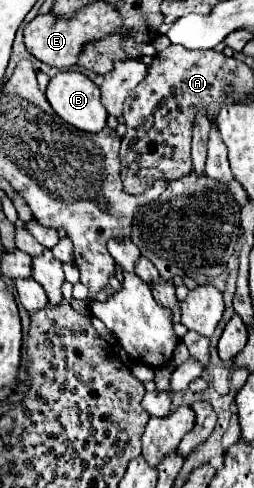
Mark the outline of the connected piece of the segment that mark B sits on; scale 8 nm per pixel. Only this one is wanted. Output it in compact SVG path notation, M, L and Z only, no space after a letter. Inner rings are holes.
M58 72L54 78L50 78L50 84L46 88L46 98L50 106L56 110L56 114L86 132L100 132L106 126L106 108L100 102L100 88L84 74L80 72Z

